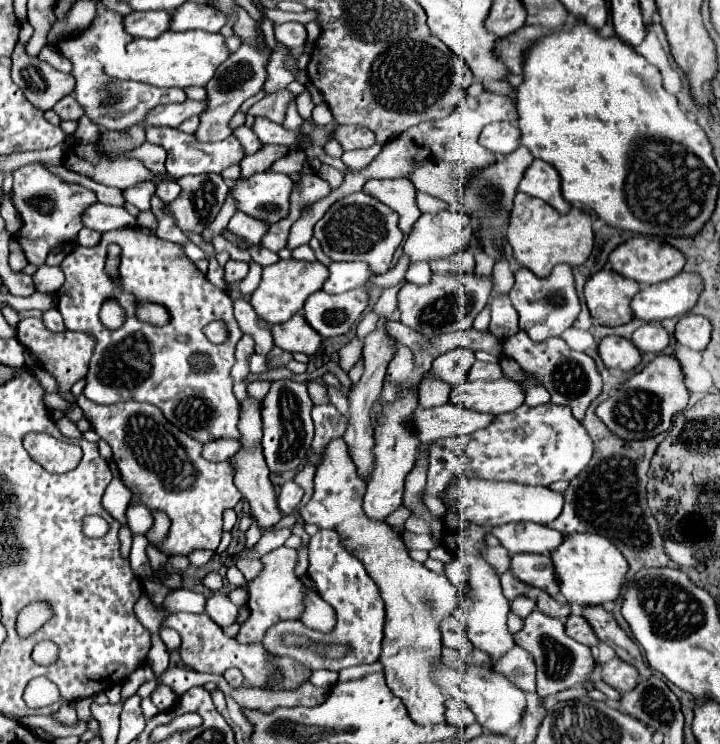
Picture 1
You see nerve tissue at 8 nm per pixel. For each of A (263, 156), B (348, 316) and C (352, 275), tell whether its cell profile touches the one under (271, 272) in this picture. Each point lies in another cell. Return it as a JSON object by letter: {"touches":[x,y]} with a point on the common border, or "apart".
{"A":"apart","B":{"touches":[307,298]},"C":{"touches":[327,277]}}

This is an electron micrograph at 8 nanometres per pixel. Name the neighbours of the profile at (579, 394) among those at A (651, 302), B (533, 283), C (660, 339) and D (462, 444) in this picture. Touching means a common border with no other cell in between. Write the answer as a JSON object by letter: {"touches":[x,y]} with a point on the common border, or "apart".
{"A":"apart","B":{"touches":[534,339]},"C":"apart","D":{"touches":[566,406]}}

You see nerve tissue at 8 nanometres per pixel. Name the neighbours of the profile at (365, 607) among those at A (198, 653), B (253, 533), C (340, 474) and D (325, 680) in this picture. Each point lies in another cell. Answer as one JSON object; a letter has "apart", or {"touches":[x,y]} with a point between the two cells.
{"A":{"touches":[265,649]},"B":"apart","C":{"touches":[365,569]},"D":{"touches":[325,669]}}

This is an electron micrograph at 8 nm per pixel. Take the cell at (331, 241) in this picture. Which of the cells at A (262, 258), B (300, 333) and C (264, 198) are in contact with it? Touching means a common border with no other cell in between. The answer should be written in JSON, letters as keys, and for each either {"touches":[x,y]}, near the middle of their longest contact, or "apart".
{"A":"apart","B":"apart","C":"apart"}

